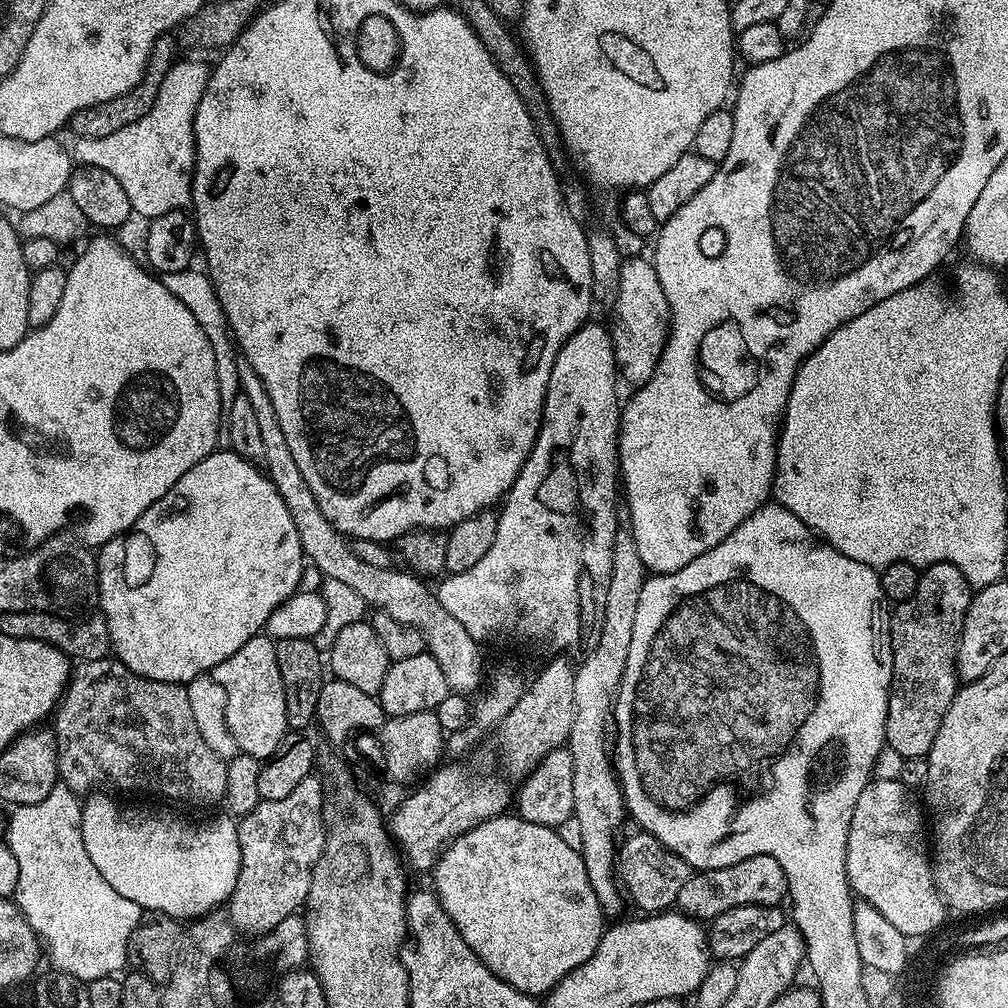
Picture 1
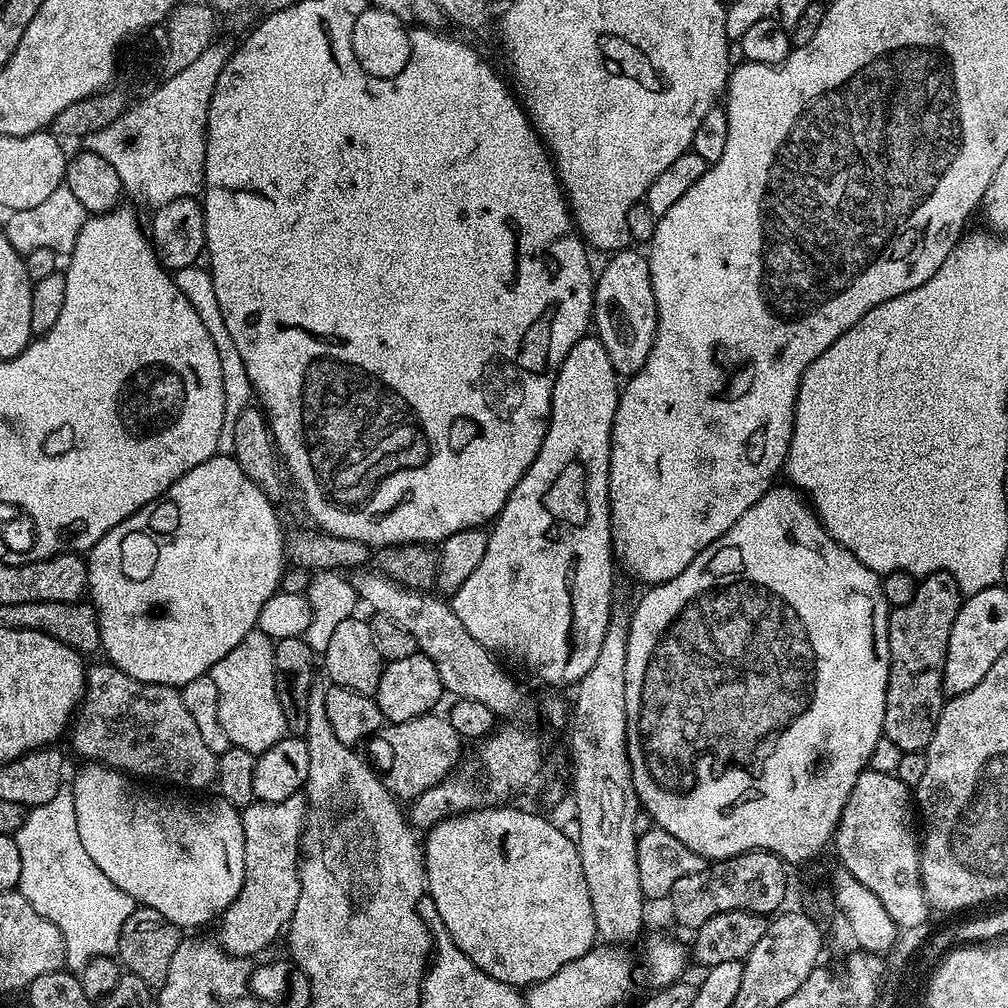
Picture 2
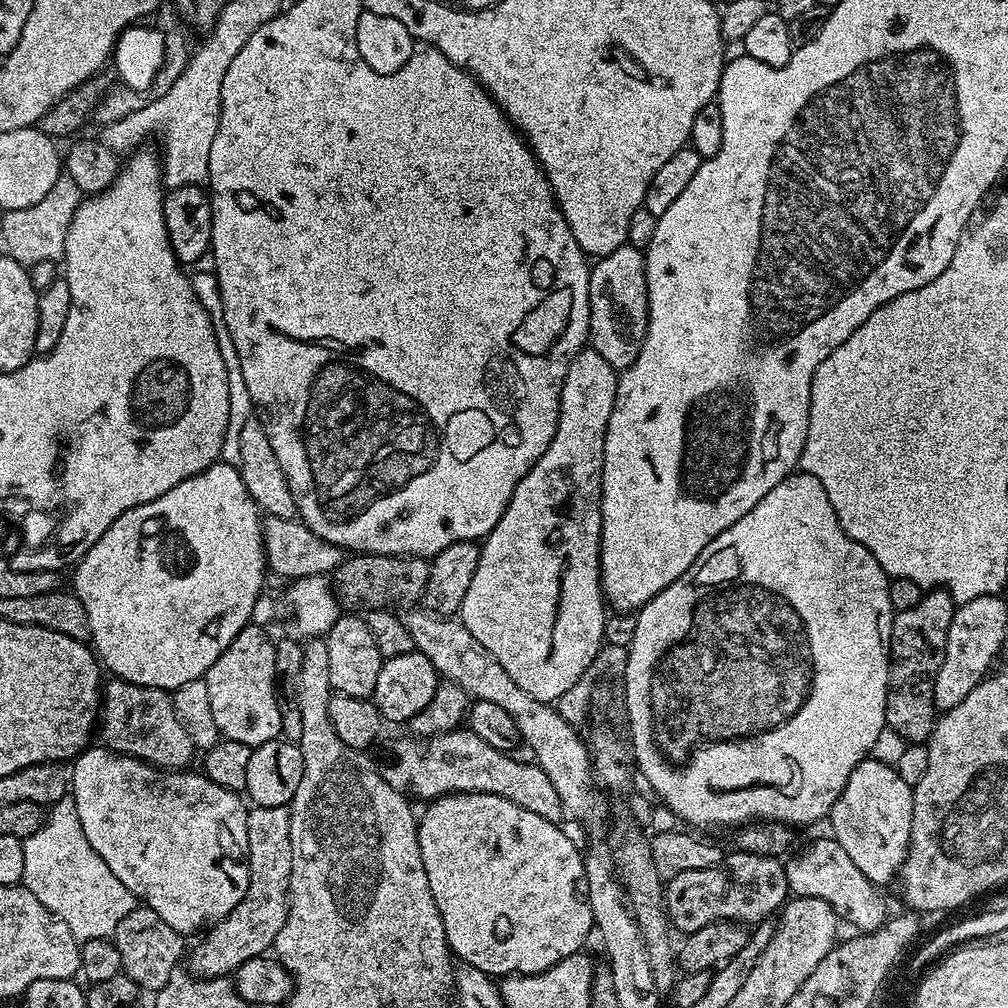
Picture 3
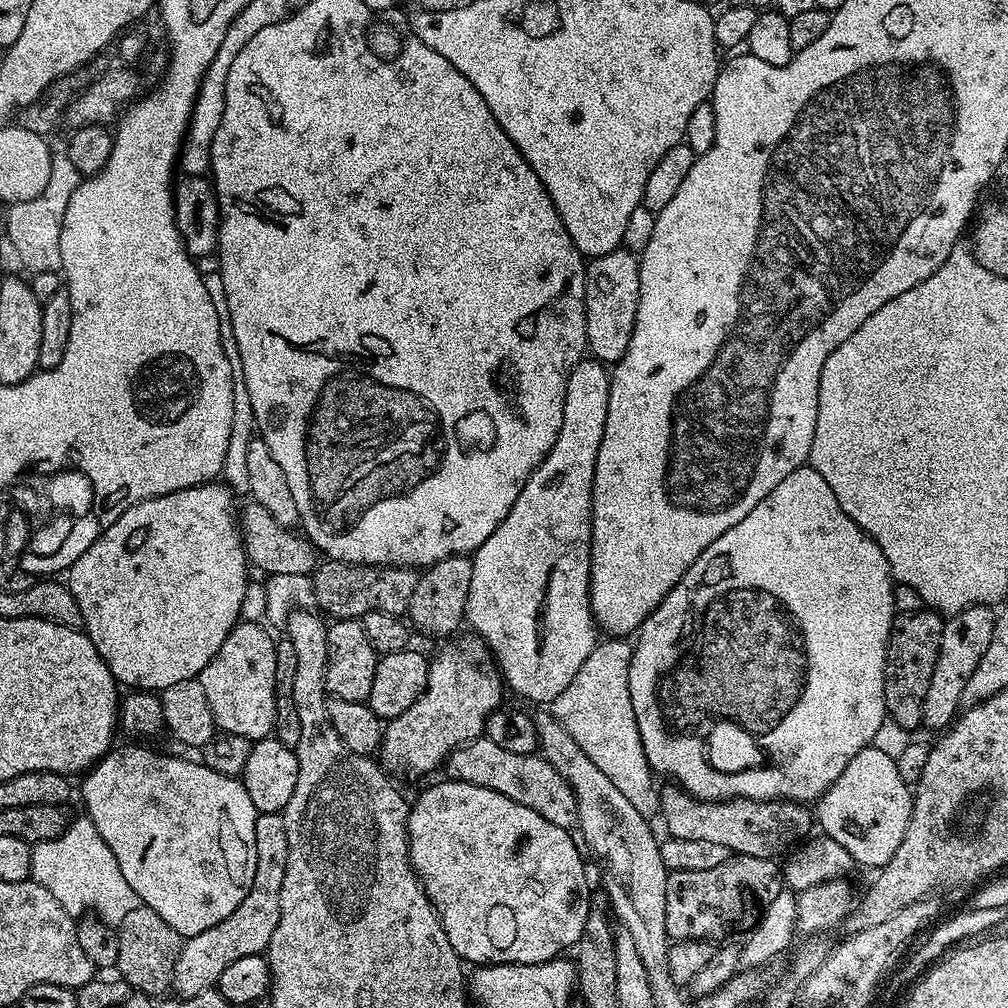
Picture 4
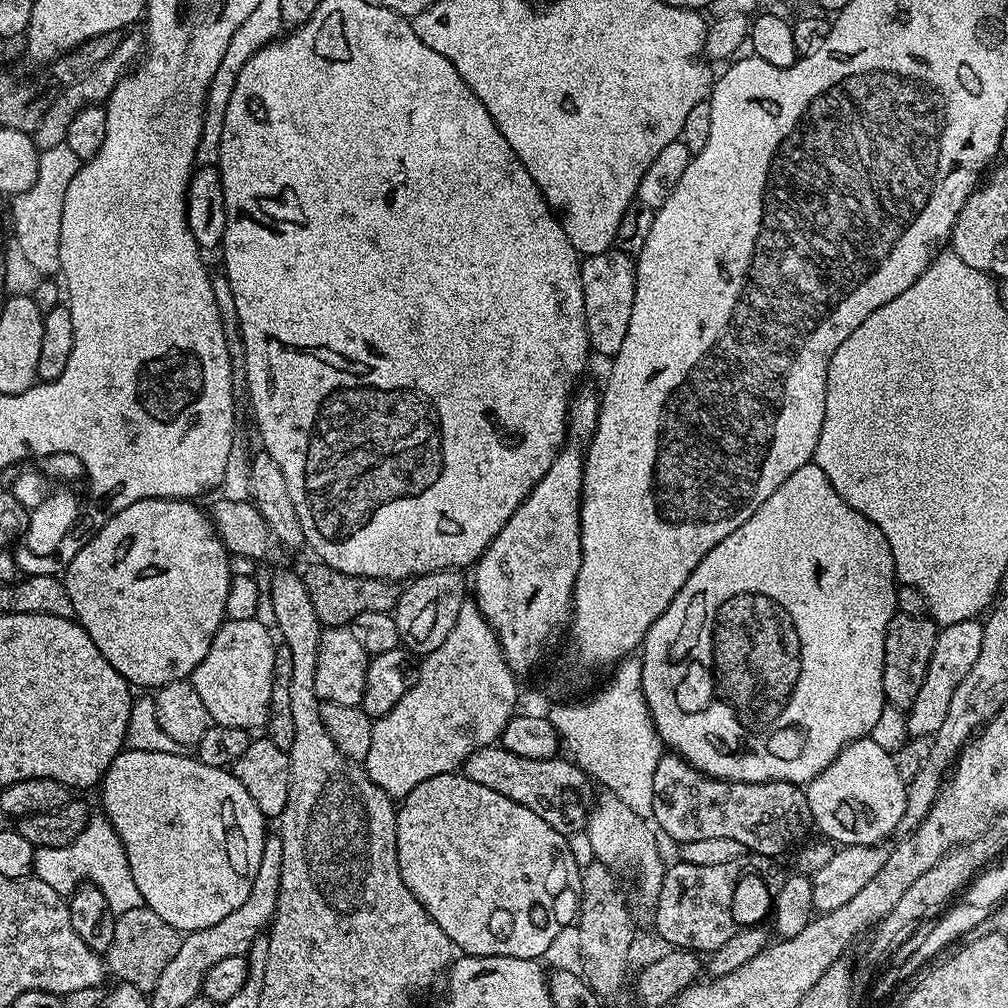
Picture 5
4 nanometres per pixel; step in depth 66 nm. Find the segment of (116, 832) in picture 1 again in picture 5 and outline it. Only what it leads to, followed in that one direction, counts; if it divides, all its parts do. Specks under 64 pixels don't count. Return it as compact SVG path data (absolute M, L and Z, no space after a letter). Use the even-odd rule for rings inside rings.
M132 748L129 752L121 750L112 759L110 767L105 770L98 793L100 792L100 800L104 803L103 815L107 816L124 847L129 862L128 869L132 871L132 877L140 891L141 901L152 908L154 914L158 914L158 918L170 922L170 926L174 926L177 932L187 934L214 926L214 922L222 922L226 914L238 910L238 906L246 902L250 894L250 886L254 882L254 874L258 874L258 862L262 862L262 846L266 839L266 831L264 832L266 818L258 810L254 798L246 794L246 786L242 786L242 782L238 782L238 778L232 775L228 768L206 766L198 758L176 752L147 752L144 748Z

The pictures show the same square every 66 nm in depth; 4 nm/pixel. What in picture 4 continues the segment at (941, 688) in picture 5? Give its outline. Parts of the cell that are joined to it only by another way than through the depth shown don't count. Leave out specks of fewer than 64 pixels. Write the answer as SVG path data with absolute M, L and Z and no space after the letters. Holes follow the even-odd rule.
M976 604L972 608L962 610L957 616L945 619L938 662L934 662L934 674L930 674L930 687L926 690L926 698L922 706L922 714L924 715L922 724L925 729L928 727L944 730L956 719L962 706L960 702L962 690L966 690L966 682L970 682L970 674L974 674L978 662L982 662L982 654L986 654L986 646L990 646L990 638L994 634L995 625L996 617L993 609L983 604Z

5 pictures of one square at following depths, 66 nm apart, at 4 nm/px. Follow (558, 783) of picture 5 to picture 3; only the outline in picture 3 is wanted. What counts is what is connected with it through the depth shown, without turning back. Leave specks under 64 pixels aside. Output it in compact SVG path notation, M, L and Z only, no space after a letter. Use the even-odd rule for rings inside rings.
M467 730L443 732L427 742L412 740L397 742L396 757L382 774L394 790L413 801L431 802L439 796L447 796L449 792L481 792L506 798L514 802L514 806L522 806L522 810L538 814L538 818L560 822L566 816L562 798L558 790L554 790L554 782L546 778L535 762L515 760L515 755L490 746L490 742L482 742L478 734Z

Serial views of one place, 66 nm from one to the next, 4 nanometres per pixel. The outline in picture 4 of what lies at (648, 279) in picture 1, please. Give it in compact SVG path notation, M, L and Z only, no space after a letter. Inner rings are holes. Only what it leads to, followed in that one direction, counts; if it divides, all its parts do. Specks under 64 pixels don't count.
M621 246L610 254L595 257L584 274L584 313L586 314L587 351L605 366L615 366L626 354L634 334L640 297L640 262Z

